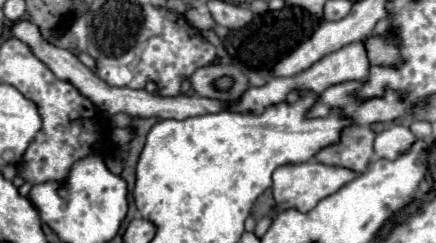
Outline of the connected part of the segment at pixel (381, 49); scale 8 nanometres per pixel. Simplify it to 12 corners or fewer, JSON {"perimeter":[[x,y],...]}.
{"perimeter":[[378,34],[362,42],[370,64],[396,64],[396,48]]}

